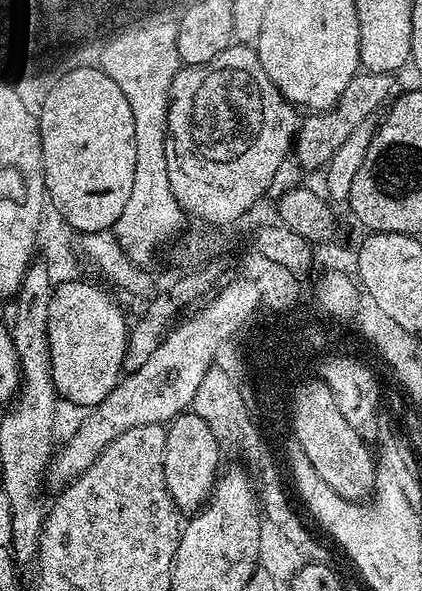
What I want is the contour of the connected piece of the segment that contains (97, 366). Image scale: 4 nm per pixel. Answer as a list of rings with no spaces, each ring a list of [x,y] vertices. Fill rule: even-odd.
[[[64,282],[51,291],[48,316],[48,355],[52,379],[56,393],[61,399],[73,402],[76,406],[91,408],[97,406],[115,388],[123,371],[123,358],[126,356],[130,322],[124,319],[124,310],[100,286],[88,282]]]

